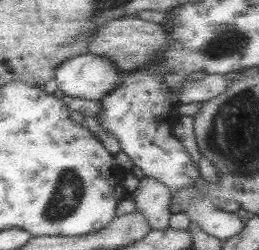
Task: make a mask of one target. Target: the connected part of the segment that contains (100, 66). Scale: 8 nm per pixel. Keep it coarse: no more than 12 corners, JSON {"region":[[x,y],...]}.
{"region":[[88,53],[63,62],[64,95],[99,102],[124,72]]}

